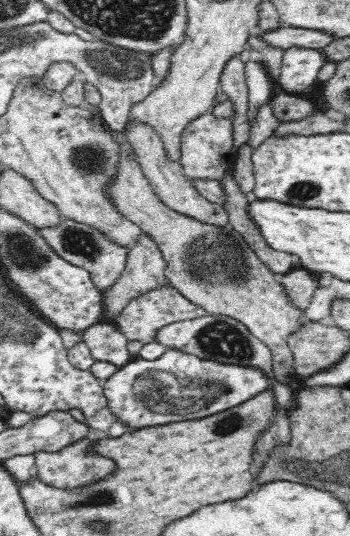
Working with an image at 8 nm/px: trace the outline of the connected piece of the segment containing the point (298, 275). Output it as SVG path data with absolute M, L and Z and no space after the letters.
M294 269L279 277L283 291L294 308L304 310L312 300L316 289L319 288L316 278L305 269Z

